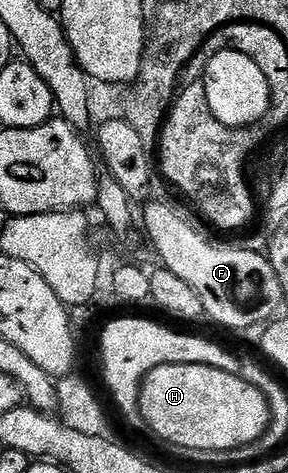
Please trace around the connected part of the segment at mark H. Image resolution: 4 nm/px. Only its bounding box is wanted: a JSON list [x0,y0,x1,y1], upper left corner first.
[139,364,271,451]

